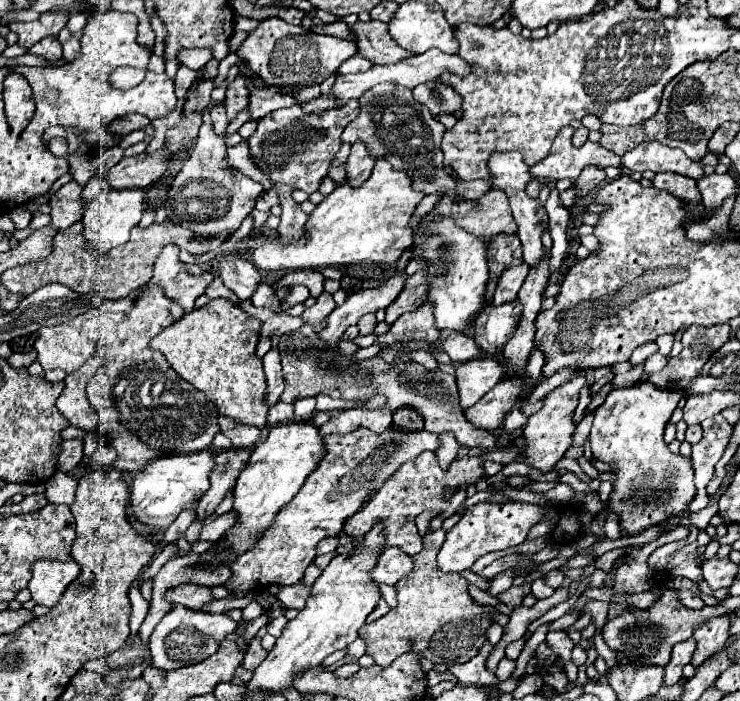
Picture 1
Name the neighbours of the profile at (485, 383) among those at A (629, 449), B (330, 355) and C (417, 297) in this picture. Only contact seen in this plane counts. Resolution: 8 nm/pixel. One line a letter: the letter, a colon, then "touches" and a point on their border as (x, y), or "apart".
A: apart
B: touches (457, 393)
C: apart

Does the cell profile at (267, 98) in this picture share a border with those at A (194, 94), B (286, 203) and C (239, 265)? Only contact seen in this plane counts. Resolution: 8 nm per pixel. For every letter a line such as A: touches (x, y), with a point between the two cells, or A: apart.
A: apart
B: touches (277, 109)
C: apart

